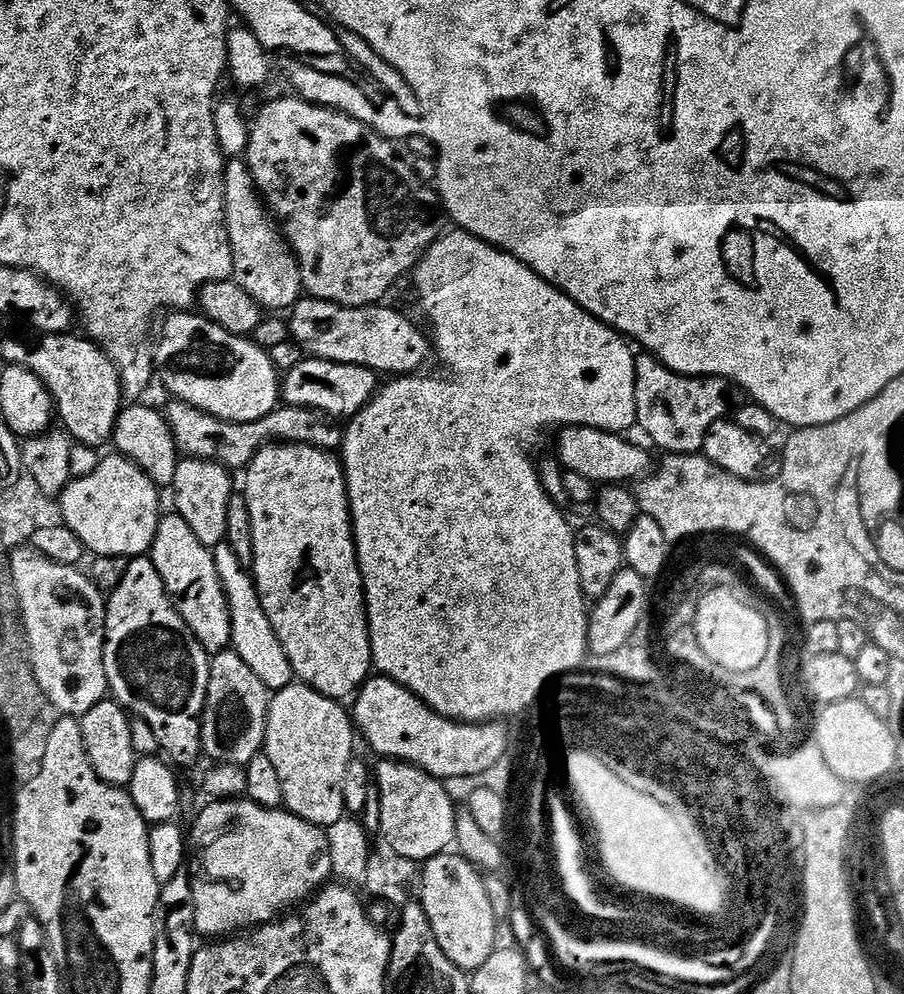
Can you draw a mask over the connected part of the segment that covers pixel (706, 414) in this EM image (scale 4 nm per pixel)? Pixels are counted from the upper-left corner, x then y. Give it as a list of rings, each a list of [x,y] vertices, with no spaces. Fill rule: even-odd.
[[[667,368],[660,370],[660,396],[666,392],[666,398],[640,398],[636,403],[637,427],[643,429],[662,452],[701,453],[711,426],[729,415],[729,385],[731,383],[727,377],[688,377]],[[661,408],[670,410],[666,414],[648,414]]]

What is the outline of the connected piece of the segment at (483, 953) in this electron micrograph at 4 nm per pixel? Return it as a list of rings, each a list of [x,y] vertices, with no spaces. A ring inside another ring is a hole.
[[[459,852],[438,854],[426,862],[430,866],[430,882],[424,885],[426,895],[420,901],[429,918],[435,940],[449,962],[465,972],[476,971],[498,947],[496,936],[500,934],[499,926],[496,925],[492,916],[492,906],[486,900],[486,892],[478,884],[480,880],[476,876],[476,869]],[[450,898],[454,898],[458,903],[454,908],[454,922],[457,926],[455,934],[446,933],[442,926],[443,916],[450,912],[448,904]]]

